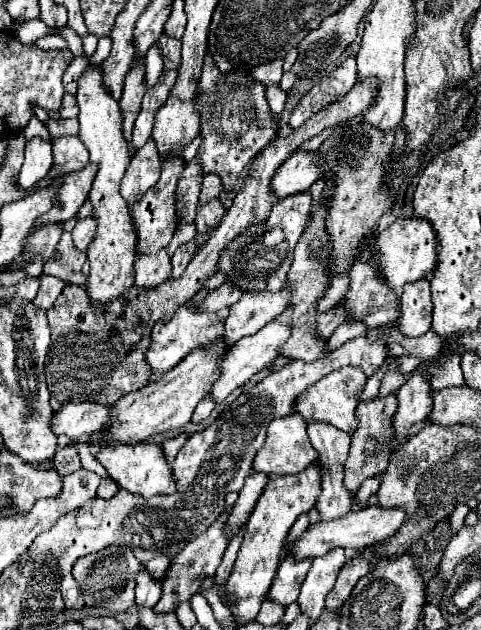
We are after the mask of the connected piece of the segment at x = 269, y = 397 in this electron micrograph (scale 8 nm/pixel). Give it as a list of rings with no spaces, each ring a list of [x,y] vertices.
[[[362,335],[334,349],[328,359],[318,359],[312,363],[306,363],[302,359],[290,361],[282,369],[256,383],[252,393],[244,391],[242,395],[238,395],[208,427],[196,431],[184,443],[172,467],[176,493],[146,499],[120,489],[110,499],[90,499],[76,511],[62,515],[52,529],[40,533],[28,547],[28,551],[18,559],[18,563],[22,563],[22,559],[26,561],[42,555],[52,555],[58,561],[58,569],[62,573],[60,581],[64,603],[66,607],[76,609],[84,605],[84,601],[78,601],[78,583],[70,579],[70,569],[78,557],[84,557],[92,551],[102,551],[108,545],[128,547],[140,561],[150,561],[158,555],[174,557],[180,547],[188,543],[188,539],[196,539],[196,535],[200,535],[210,527],[210,523],[214,523],[214,519],[224,511],[226,495],[244,487],[246,477],[252,473],[254,457],[264,445],[266,427],[272,419],[294,413],[296,399],[330,371],[336,371],[344,365],[356,365],[366,373],[366,377],[370,377],[382,365],[384,357],[384,343],[368,343],[366,335]]]

